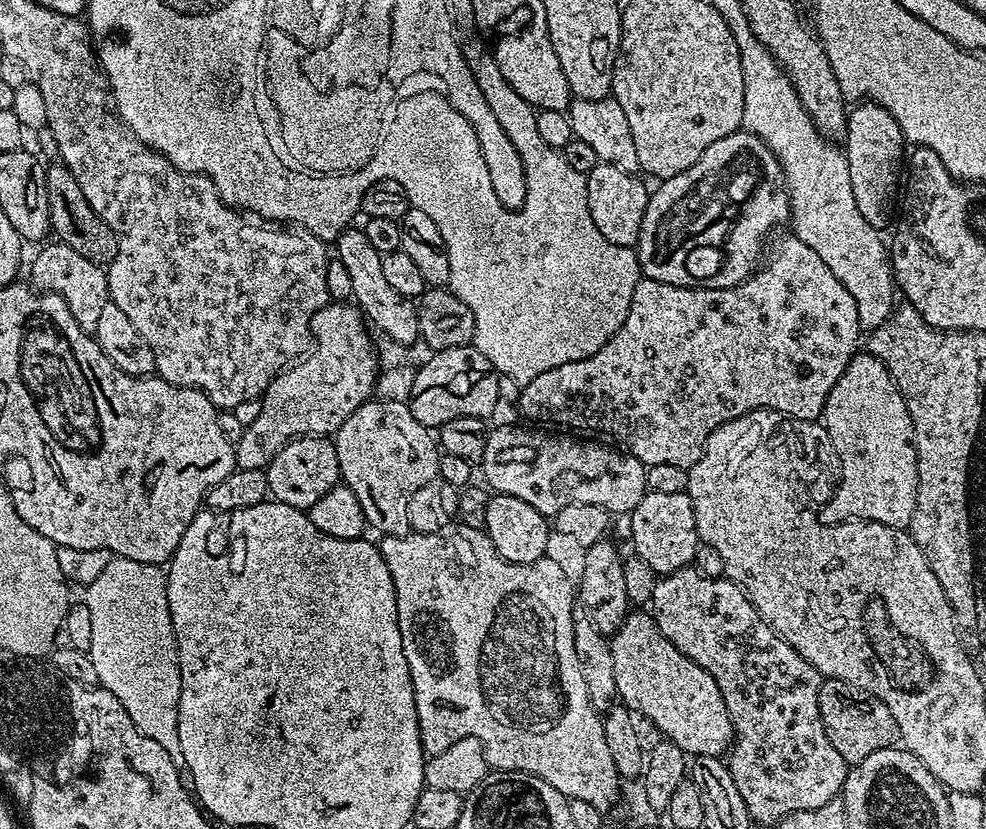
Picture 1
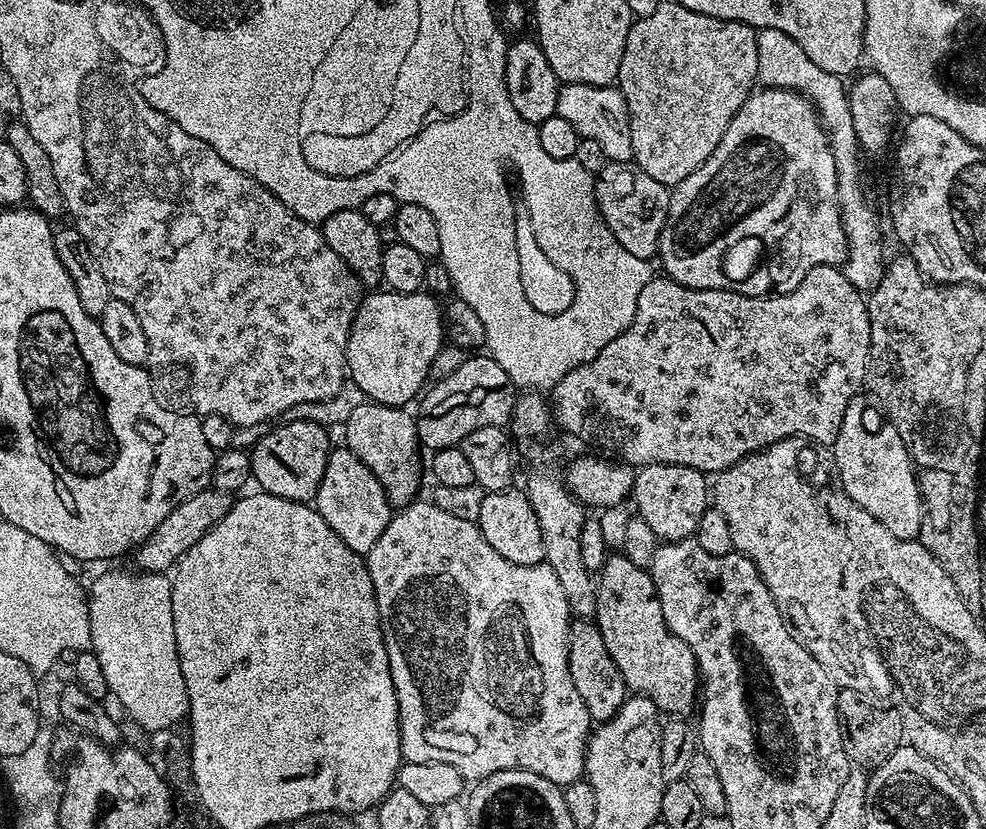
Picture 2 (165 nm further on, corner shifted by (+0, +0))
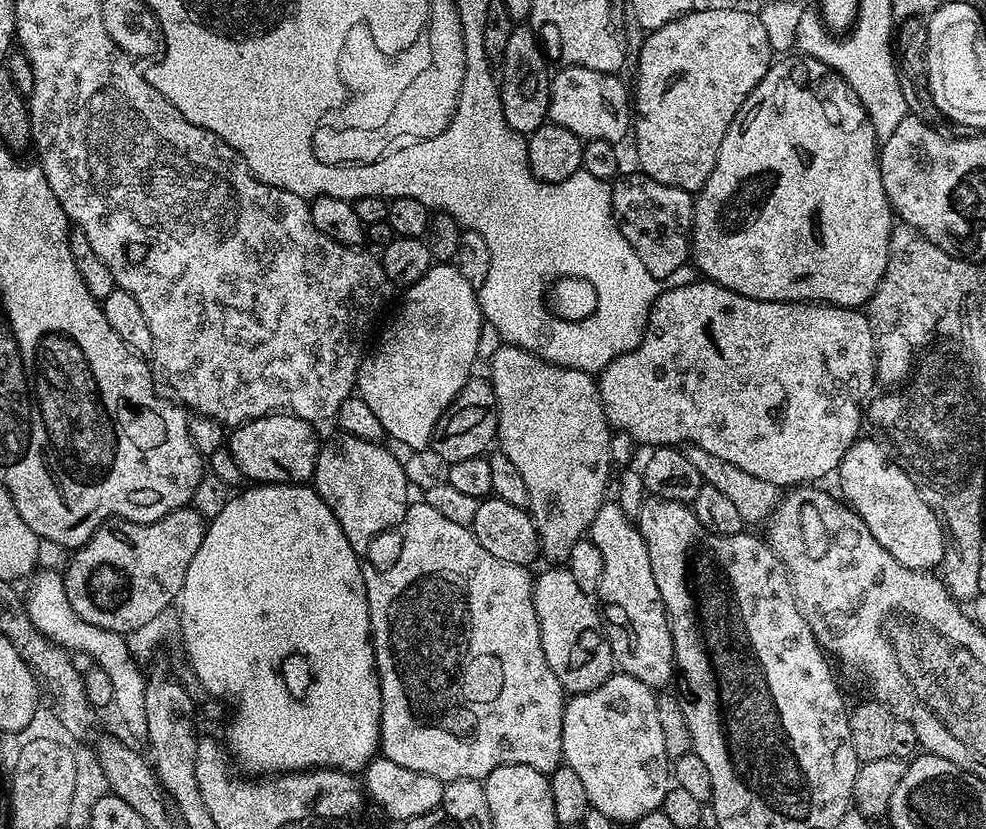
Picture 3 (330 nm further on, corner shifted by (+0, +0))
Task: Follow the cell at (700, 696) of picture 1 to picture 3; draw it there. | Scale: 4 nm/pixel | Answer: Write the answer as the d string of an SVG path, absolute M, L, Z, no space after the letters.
M605 502L598 514L594 514L594 520L586 532L592 547L600 556L602 578L598 600L600 596L599 603L605 604L605 608L602 608L602 620L610 633L615 667L623 675L638 678L638 682L650 689L667 689L664 687L674 680L668 613L664 610L658 586L649 568L648 551L639 527L625 516L619 503Z

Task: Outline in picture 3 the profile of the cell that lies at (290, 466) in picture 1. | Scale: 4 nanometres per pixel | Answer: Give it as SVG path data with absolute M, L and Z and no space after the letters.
M273 414L245 424L235 425L227 437L226 446L238 462L238 470L256 484L303 484L307 485L316 475L316 455L320 453L321 441L316 441L316 432L311 423L291 414Z

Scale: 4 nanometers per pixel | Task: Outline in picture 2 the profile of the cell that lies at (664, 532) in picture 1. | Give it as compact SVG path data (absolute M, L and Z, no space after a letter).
M645 464L636 472L631 499L636 500L635 511L654 530L657 541L687 540L695 537L698 522L710 507L710 480L690 466Z

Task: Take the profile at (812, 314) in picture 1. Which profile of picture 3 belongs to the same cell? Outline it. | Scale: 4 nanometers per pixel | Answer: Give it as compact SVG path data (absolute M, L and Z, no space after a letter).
M699 282L700 284L680 284L677 288L665 287L660 293L660 297L652 303L652 308L648 312L648 324L644 328L642 342L633 352L627 352L621 356L616 356L606 367L598 373L598 387L600 389L600 401L604 407L604 413L609 425L617 433L624 433L637 445L648 444L647 446L691 446L706 450L706 454L714 454L714 458L722 458L722 462L730 462L730 466L738 466L738 470L746 470L746 474L754 474L754 478L762 478L762 482L775 484L777 489L787 490L793 486L808 486L813 482L820 482L823 476L828 476L839 469L842 458L846 450L861 435L860 432L860 412L862 416L862 405L869 399L872 385L876 378L876 343L872 337L872 331L868 325L868 317L863 311L854 308L839 308L833 304L817 304L815 302L789 302L787 300L755 300L746 298L737 292L726 290L721 284L711 282Z

